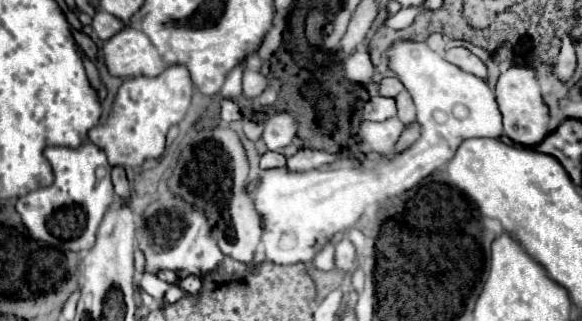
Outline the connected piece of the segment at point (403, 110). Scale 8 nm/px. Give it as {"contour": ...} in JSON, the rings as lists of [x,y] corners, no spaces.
{"contour":[[[403,89],[403,91],[395,97],[395,101],[397,101],[397,117],[399,117],[401,121],[405,121],[405,125],[409,125],[411,121],[415,121],[415,105],[413,105],[413,99],[411,99],[409,91]]]}

